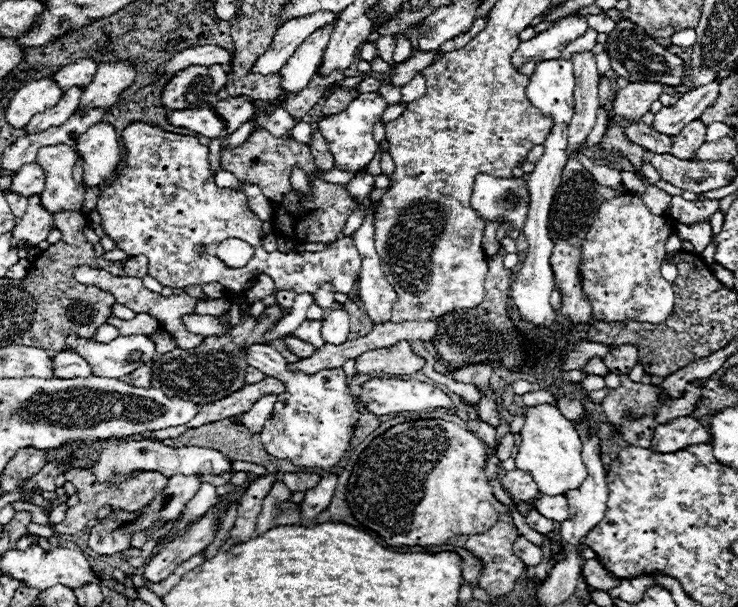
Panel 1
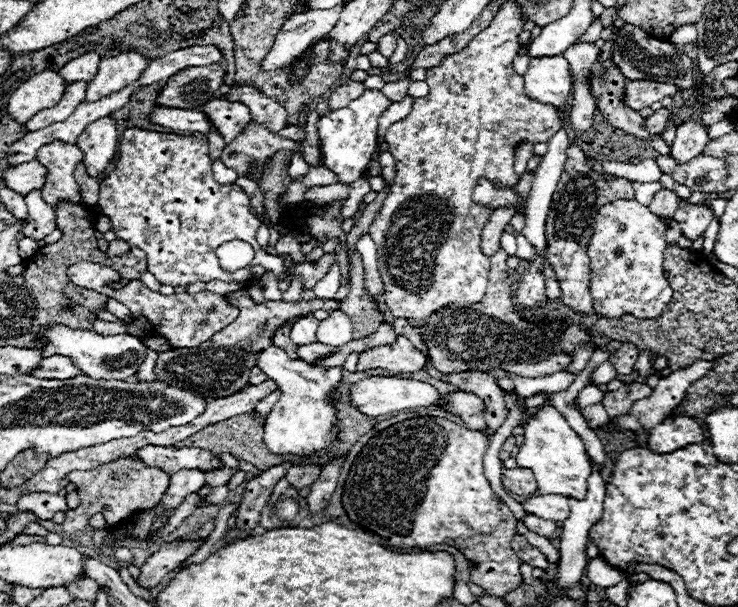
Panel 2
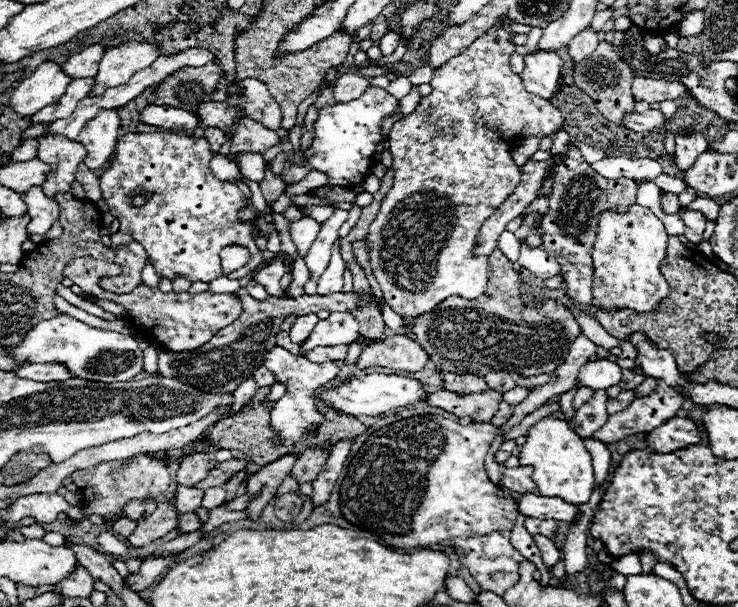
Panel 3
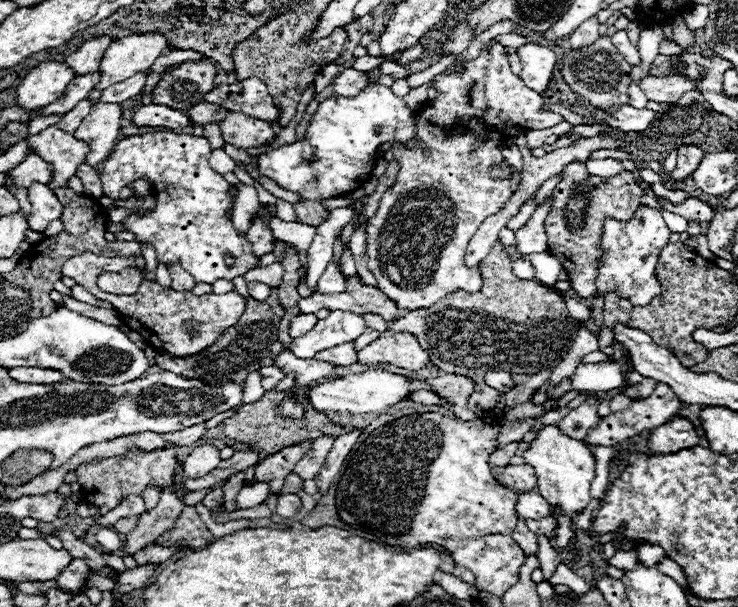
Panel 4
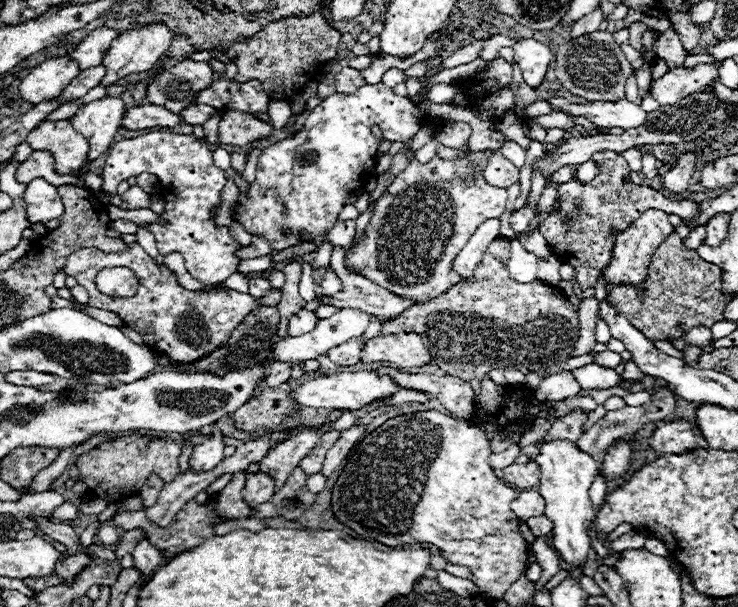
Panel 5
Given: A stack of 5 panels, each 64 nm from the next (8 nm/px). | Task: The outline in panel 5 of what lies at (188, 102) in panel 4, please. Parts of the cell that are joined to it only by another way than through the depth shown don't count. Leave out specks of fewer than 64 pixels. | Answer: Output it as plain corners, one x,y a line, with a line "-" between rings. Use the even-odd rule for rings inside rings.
186,58
150,78
146,98
152,104
170,108
170,112
182,112
192,106
192,100
200,90
210,86
212,76
214,70
208,62
194,62

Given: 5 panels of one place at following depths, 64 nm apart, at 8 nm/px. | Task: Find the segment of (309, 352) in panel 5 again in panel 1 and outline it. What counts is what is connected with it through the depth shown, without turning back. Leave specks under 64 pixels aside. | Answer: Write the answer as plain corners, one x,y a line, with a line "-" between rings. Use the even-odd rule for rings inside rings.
338,308
338,310
332,310
324,320
322,320
322,340
326,344
334,344
334,346
340,346
348,340
348,332
350,332
350,318
348,318
348,312

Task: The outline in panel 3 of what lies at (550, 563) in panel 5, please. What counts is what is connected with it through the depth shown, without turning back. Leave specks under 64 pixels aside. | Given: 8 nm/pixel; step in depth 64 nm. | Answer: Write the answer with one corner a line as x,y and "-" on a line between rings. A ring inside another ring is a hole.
534,536
534,542
536,546
540,548
540,554
542,554
542,562
548,566
548,570
562,558
562,554
558,552
558,548
552,544
550,538
546,536

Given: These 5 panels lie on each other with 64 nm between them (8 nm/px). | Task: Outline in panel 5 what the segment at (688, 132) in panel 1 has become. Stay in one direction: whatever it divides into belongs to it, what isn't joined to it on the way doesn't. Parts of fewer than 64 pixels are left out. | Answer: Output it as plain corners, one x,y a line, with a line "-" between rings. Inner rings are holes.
680,154
678,164
670,172
666,172
662,178
664,190
668,190
670,194
686,192
686,188
690,184
690,176
694,172
694,160
696,160
694,154

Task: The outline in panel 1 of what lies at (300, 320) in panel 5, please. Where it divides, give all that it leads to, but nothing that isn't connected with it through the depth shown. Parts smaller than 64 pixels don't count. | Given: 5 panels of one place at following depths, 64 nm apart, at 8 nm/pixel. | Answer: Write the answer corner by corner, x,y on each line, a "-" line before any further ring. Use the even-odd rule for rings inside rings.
304,320
304,322
292,332
292,336
300,338
300,340
306,340
308,344
312,344
312,346
316,346
316,348
322,348
322,346
324,346
324,340
322,340
322,336
320,336
320,328
322,328
320,320

